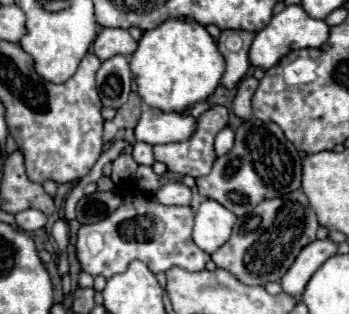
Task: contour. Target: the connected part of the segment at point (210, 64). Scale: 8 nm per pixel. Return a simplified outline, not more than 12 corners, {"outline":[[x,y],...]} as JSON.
{"outline":[[170,18],[130,56],[138,94],[176,112],[206,100],[224,58],[202,24]]}

